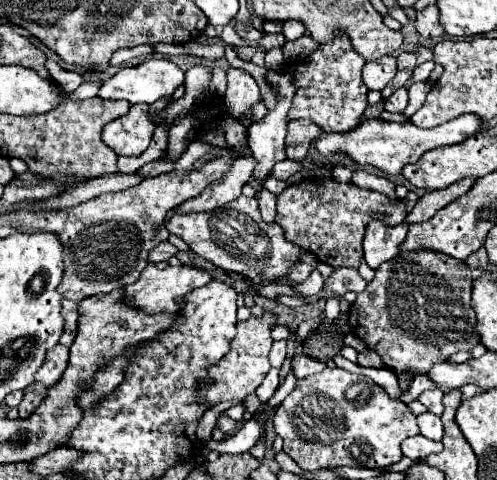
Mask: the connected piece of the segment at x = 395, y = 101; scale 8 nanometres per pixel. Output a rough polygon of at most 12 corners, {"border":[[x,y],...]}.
{"border":[[407,89],[385,99],[385,111],[401,113],[407,107]]}

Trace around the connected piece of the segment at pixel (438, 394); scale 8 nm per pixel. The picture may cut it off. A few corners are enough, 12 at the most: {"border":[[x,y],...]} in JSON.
{"border":[[423,391],[421,401],[431,413],[443,413],[443,391]]}

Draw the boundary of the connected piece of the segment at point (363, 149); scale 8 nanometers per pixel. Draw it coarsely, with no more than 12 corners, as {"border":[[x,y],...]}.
{"border":[[461,115],[433,129],[365,119],[347,133],[321,133],[327,159],[345,153],[389,175],[423,153],[477,133]]}

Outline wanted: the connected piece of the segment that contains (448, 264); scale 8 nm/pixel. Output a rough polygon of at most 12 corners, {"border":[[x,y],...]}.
{"border":[[439,251],[375,271],[349,325],[395,375],[479,343],[471,271]]}

